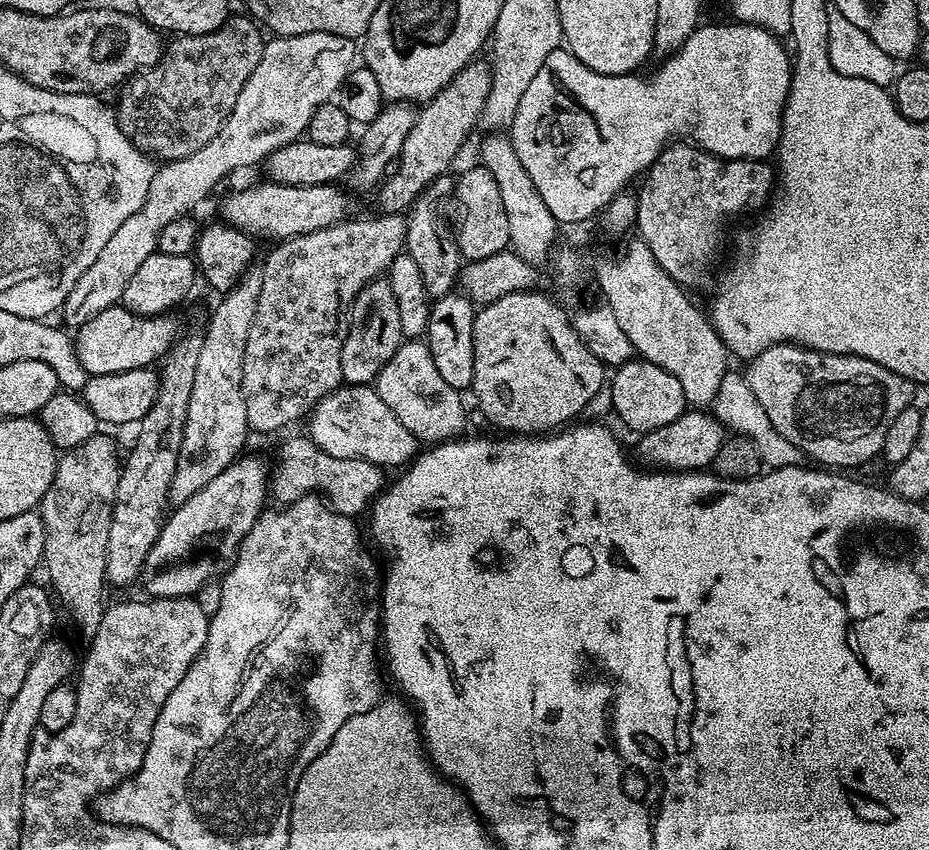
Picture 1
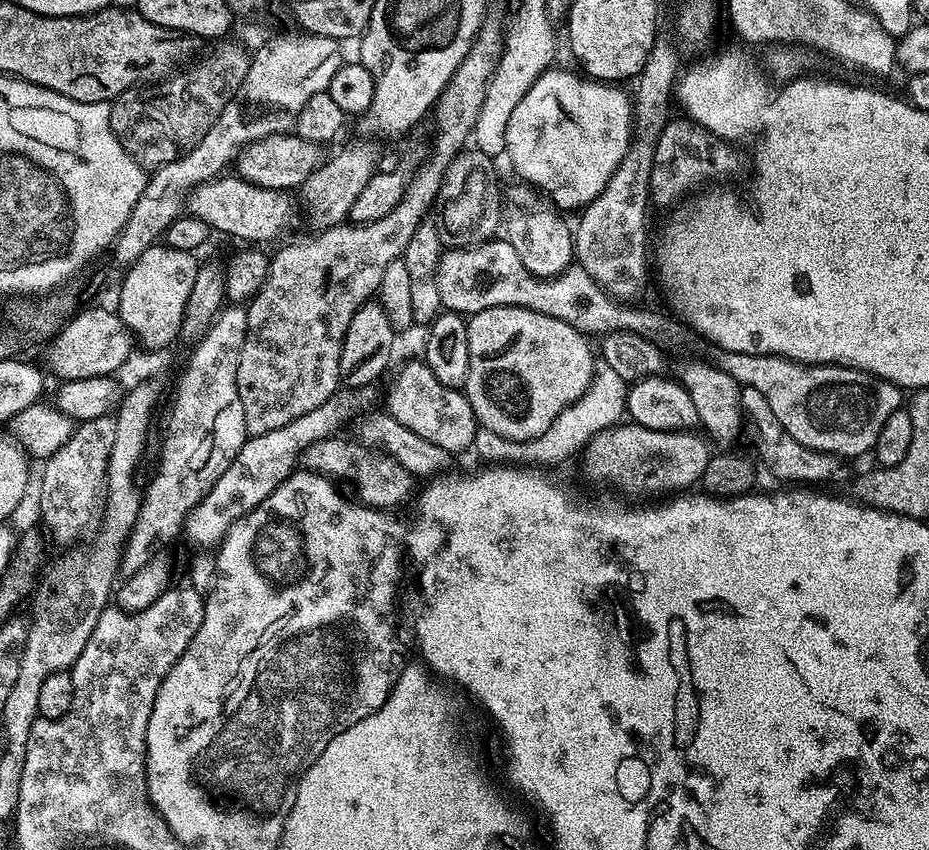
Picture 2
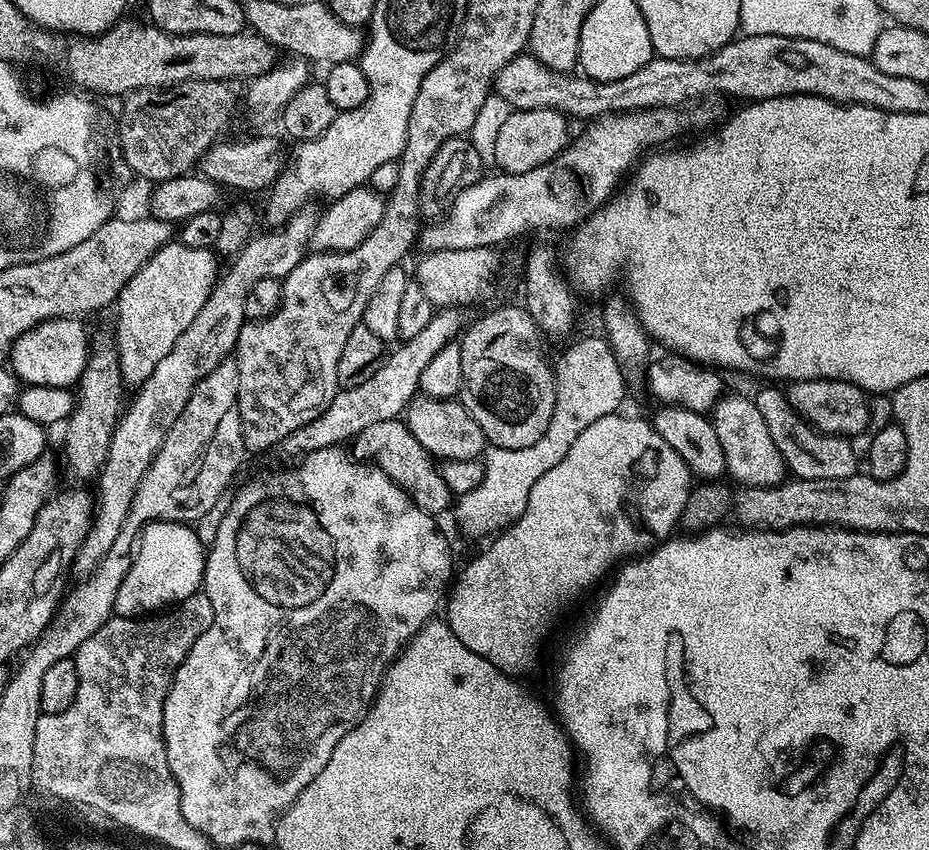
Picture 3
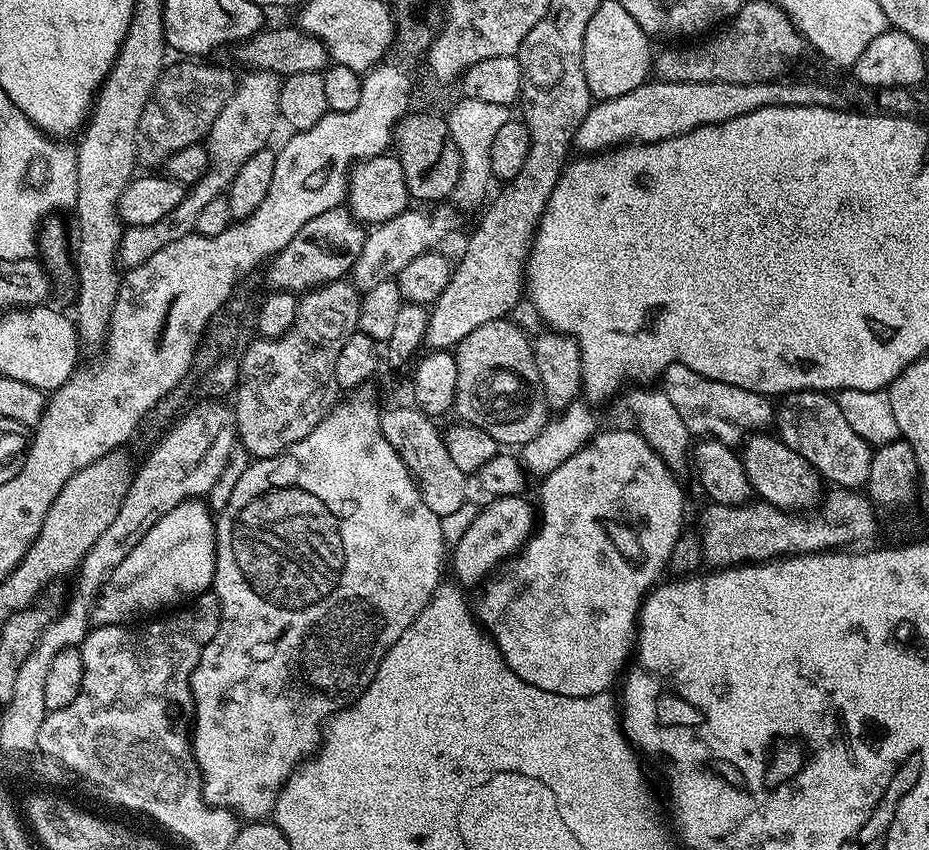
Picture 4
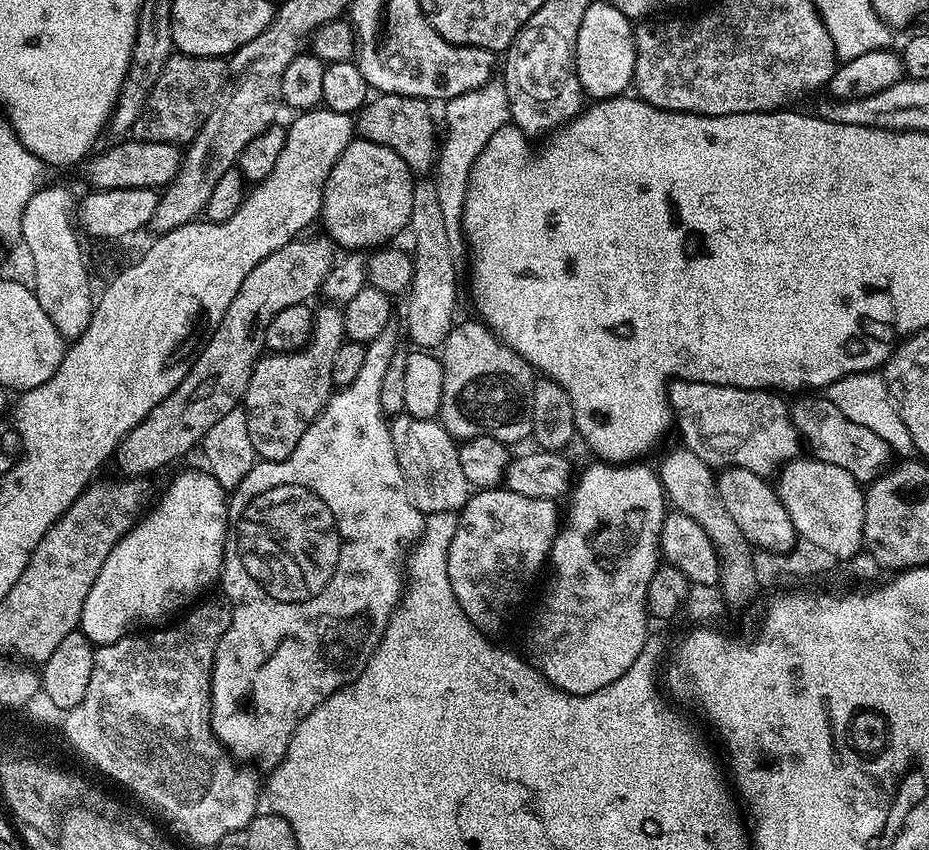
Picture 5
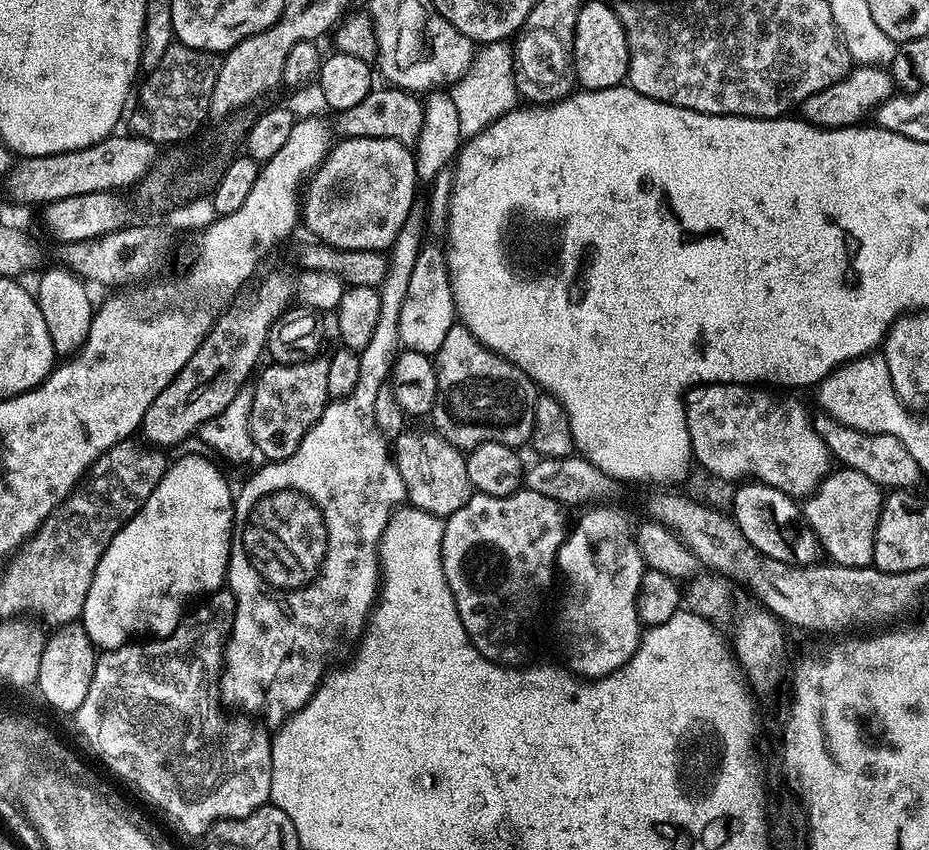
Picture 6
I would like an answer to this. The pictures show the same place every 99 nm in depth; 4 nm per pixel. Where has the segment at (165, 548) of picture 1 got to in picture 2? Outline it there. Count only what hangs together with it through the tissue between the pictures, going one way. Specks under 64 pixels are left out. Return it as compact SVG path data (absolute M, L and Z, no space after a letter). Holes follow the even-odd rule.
M364 388L351 390L337 390L332 397L322 406L310 410L310 414L302 414L302 418L294 418L286 426L278 426L278 430L270 430L270 434L258 434L249 436L244 441L242 450L226 466L226 474L214 482L214 486L202 498L202 502L188 515L186 525L186 536L189 536L194 543L219 545L228 527L238 518L250 514L254 506L260 503L274 491L278 485L297 471L301 463L302 454L310 446L314 446L319 440L326 440L330 436L337 435L347 420L352 420L364 408Z

